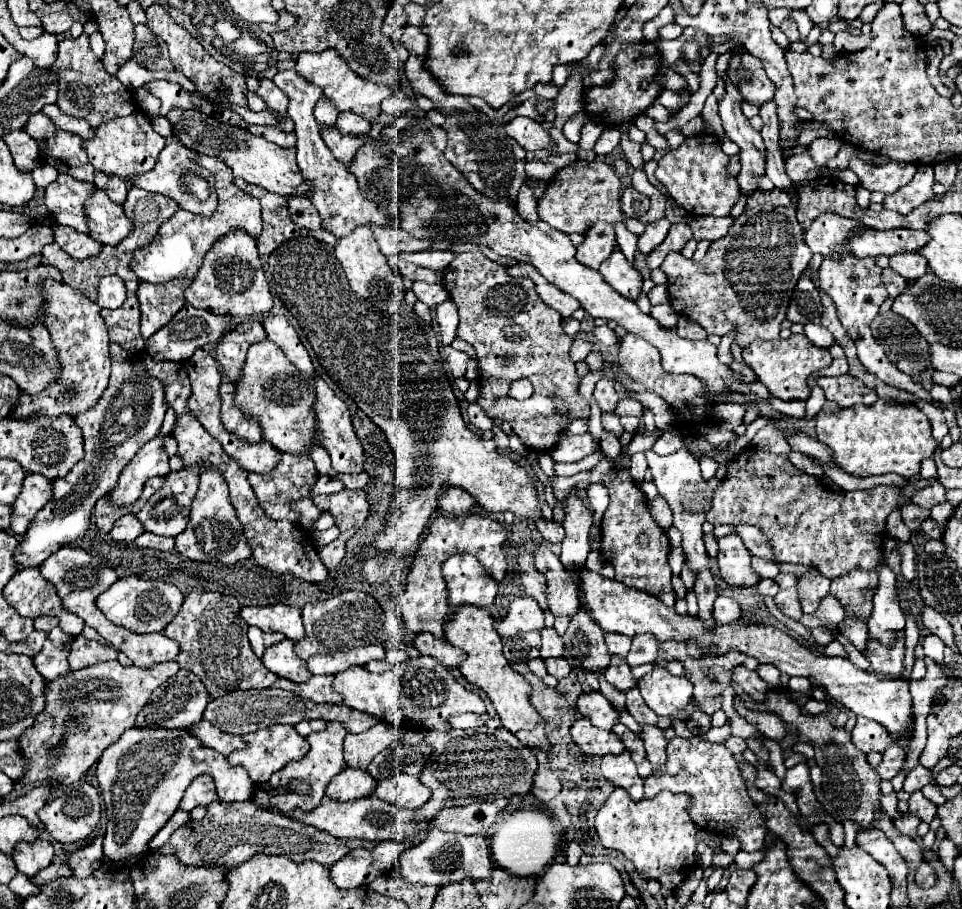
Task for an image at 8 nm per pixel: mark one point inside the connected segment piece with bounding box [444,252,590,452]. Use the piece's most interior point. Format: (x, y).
(503, 320)

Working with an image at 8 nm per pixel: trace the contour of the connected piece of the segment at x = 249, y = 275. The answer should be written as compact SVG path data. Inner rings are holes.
M232 228L222 240L214 242L214 248L206 252L202 266L198 268L192 284L186 288L186 300L194 308L202 308L208 312L216 312L218 316L264 316L272 310L272 294L268 282L264 278L262 262L258 258L256 240L242 232L240 228Z

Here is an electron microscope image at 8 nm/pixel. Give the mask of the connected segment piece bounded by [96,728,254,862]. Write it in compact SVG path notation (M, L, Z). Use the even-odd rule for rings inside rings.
M130 728L118 742L106 748L96 764L96 778L108 812L104 858L120 862L146 854L148 842L178 810L184 790L200 774L214 778L220 800L242 802L254 792L254 784L242 766L228 764L226 756L202 746L188 730Z

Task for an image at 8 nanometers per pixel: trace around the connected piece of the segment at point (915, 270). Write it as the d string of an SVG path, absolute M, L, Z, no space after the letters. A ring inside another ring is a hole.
M906 252L906 254L890 256L890 268L904 278L914 280L926 274L928 264L926 264L926 258L922 254Z

